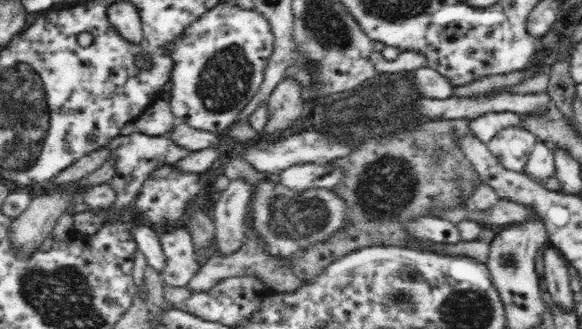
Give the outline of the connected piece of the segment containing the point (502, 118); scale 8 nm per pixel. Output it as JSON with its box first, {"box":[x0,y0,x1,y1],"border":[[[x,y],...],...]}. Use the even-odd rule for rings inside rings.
{"box":[469,111,524,144],"border":[[[510,111],[488,113],[488,115],[472,120],[469,123],[469,129],[486,144],[499,131],[507,127],[523,128],[524,118]]]}

